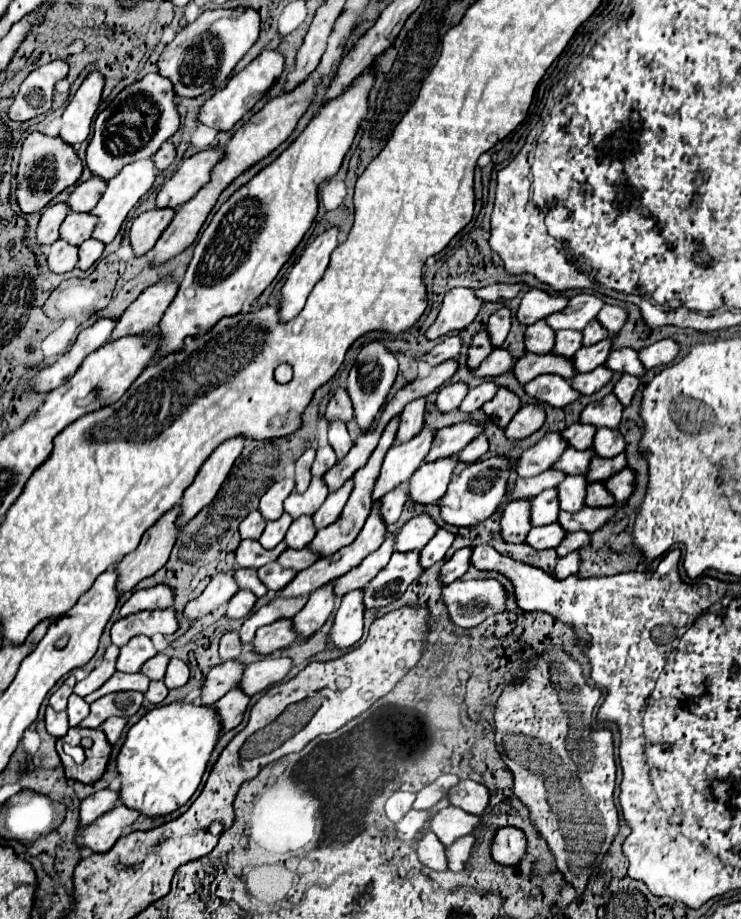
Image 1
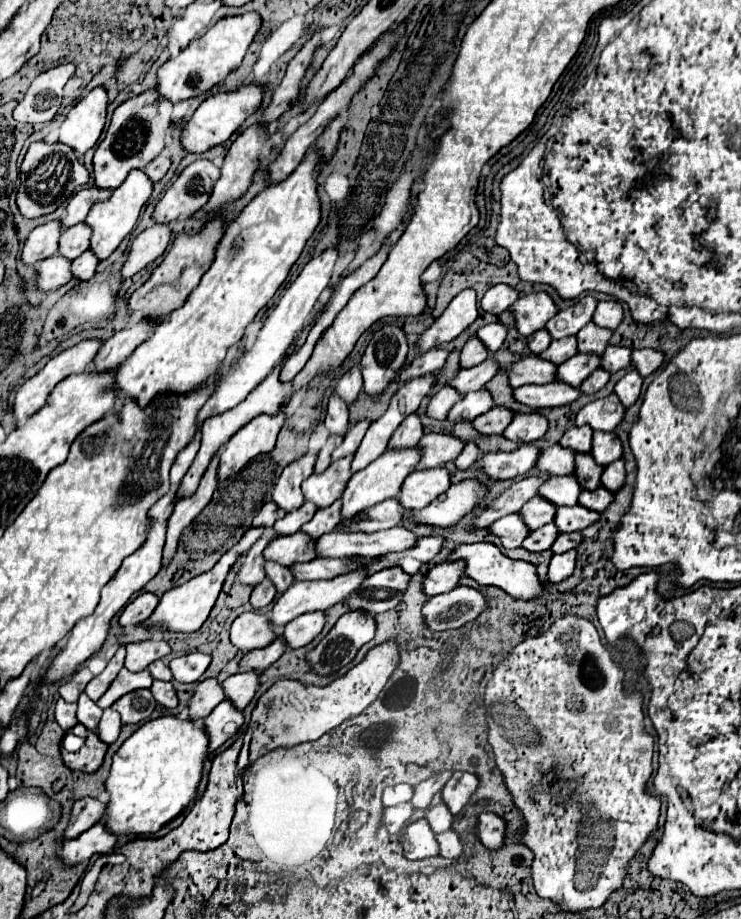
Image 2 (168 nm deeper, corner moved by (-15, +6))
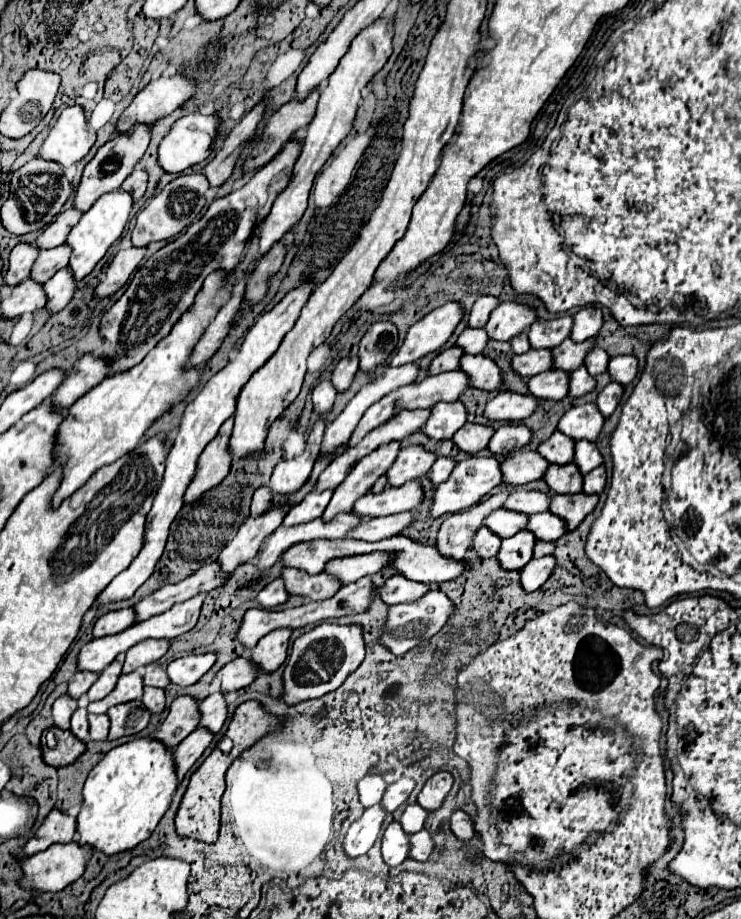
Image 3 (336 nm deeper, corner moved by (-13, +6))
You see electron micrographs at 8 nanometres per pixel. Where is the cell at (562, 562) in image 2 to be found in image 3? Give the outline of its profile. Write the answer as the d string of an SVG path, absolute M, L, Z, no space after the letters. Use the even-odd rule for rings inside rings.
M545 555L541 559L533 559L529 561L529 565L525 565L521 569L521 585L525 591L535 591L539 589L553 573L557 561L553 555Z

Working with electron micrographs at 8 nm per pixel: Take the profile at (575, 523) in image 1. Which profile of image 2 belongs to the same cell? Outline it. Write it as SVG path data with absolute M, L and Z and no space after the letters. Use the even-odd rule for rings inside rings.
M581 505L575 507L563 507L555 511L555 527L559 529L559 533L573 533L573 531L581 531L587 525L595 523L599 519L599 513L583 509Z

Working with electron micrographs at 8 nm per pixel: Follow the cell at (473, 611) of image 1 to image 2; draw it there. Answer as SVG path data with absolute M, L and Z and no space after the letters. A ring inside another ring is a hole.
M455 587L453 591L431 597L421 613L425 627L429 631L447 631L459 629L461 625L473 621L485 607L483 593L471 587Z

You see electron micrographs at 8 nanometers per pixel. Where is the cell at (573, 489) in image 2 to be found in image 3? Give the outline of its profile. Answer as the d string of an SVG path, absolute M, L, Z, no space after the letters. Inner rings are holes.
M511 491L509 499L505 501L505 509L521 511L521 513L541 513L547 511L553 499L553 491L543 493L543 491Z

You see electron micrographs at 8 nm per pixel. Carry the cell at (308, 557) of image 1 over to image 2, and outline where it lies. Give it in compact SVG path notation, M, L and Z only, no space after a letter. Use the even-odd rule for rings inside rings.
M393 527L375 533L325 533L317 539L319 557L379 557L391 551L403 551L415 545L417 537L405 527Z

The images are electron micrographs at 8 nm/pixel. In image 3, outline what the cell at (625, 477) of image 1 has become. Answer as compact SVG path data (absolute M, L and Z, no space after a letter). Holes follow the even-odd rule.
M599 465L597 469L593 469L591 473L585 475L585 479L583 479L583 493L599 495L605 489L605 481L607 481L607 471L605 471L603 465Z

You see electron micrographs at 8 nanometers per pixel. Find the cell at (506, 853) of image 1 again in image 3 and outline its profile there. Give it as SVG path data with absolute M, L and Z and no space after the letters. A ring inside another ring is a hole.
M457 811L451 817L451 831L455 833L457 839L461 841L469 841L469 839L477 839L477 833L473 829L473 819L465 813L465 811Z

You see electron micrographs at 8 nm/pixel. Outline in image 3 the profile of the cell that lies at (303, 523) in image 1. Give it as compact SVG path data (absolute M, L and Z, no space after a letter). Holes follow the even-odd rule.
M389 441L389 443L381 445L379 449L375 449L373 453L365 455L353 467L353 471L347 475L347 479L335 489L335 493L333 493L325 513L321 515L321 519L331 521L339 513L351 513L357 497L363 497L373 487L377 477L383 475L393 465L399 451L401 451L401 443Z

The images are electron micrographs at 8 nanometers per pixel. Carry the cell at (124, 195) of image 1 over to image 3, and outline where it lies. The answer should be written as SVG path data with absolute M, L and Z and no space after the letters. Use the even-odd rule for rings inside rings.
M117 189L111 193L105 193L101 199L95 201L95 205L81 217L81 221L71 229L67 243L73 249L71 259L69 259L69 267L73 269L73 275L79 279L83 279L85 275L89 275L93 271L93 267L103 259L103 255L107 253L107 249L121 237L129 215L133 209L133 197L129 191Z

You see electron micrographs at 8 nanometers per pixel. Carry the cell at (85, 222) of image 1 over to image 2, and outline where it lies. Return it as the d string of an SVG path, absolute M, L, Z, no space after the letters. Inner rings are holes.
M85 223L73 225L73 229L67 229L61 233L57 255L63 255L69 261L73 261L89 249L89 239L91 239L91 229Z

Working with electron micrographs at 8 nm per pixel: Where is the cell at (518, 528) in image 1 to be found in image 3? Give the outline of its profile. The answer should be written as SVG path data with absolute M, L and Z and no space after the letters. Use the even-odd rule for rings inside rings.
M481 527L473 539L473 547L477 549L479 557L485 559L485 557L497 557L499 549L501 549L501 537L495 535L491 529L487 527Z

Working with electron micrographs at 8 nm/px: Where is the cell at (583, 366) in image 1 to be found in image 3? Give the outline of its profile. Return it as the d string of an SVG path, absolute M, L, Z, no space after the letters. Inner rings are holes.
M549 369L541 375L535 375L529 379L527 387L529 393L533 393L535 397L541 399L553 399L553 401L561 401L569 395L569 371L561 371L561 369Z

